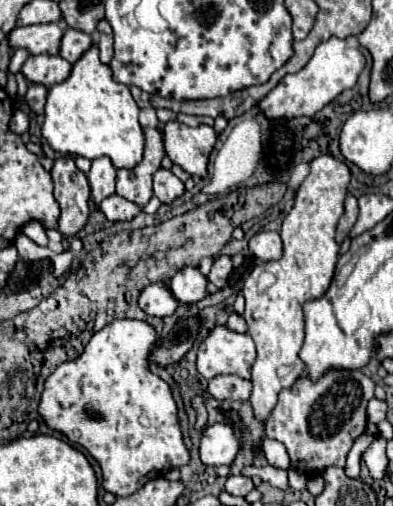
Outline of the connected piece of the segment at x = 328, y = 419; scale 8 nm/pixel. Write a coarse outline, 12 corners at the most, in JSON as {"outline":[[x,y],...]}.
{"outline":[[360,371],[282,389],[264,437],[314,477],[344,467],[374,383]]}

